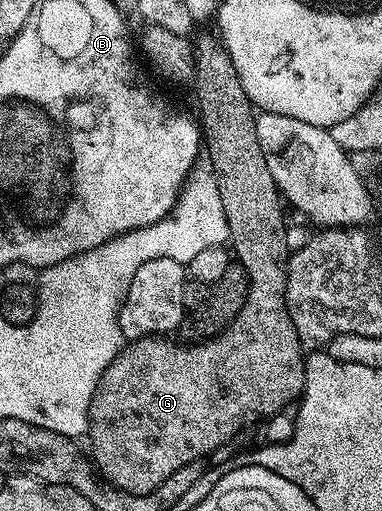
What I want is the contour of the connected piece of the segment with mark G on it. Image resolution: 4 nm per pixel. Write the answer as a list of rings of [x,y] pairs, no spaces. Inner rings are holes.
[[[213,31],[202,32],[198,37],[195,35],[192,40],[192,49],[194,52],[194,74],[192,85],[194,84],[194,96],[198,99],[198,112],[196,111],[196,120],[200,125],[200,140],[204,145],[204,152],[210,155],[209,171],[214,173],[216,186],[220,190],[220,202],[224,205],[224,218],[228,222],[229,243],[232,247],[233,255],[237,263],[241,264],[246,272],[246,277],[250,279],[248,294],[240,314],[224,329],[220,335],[213,340],[205,342],[196,342],[191,346],[185,346],[177,342],[173,344],[170,338],[147,338],[145,340],[135,340],[127,343],[119,352],[118,357],[114,359],[104,370],[100,382],[96,386],[96,394],[92,398],[90,407],[90,431],[88,441],[90,440],[90,452],[94,455],[94,464],[97,475],[109,483],[112,487],[119,487],[120,490],[131,492],[134,495],[148,495],[156,491],[166,479],[171,478],[174,471],[180,467],[188,465],[193,460],[201,460],[208,457],[209,452],[214,452],[217,448],[222,448],[230,439],[237,437],[251,422],[257,422],[263,418],[269,418],[275,412],[281,412],[289,409],[301,397],[302,387],[306,381],[308,371],[308,360],[304,355],[302,344],[298,340],[296,330],[292,326],[290,315],[286,309],[286,261],[288,259],[288,247],[286,248],[286,220],[282,217],[282,208],[284,209],[284,200],[278,191],[276,182],[272,178],[272,173],[268,170],[268,162],[264,162],[264,153],[260,151],[260,142],[256,138],[256,122],[254,117],[256,109],[250,103],[248,94],[244,94],[244,86],[240,86],[240,74],[236,74],[236,66],[232,66],[232,58],[228,50],[223,46],[221,39]]]

